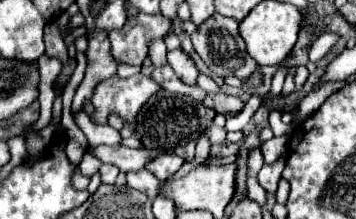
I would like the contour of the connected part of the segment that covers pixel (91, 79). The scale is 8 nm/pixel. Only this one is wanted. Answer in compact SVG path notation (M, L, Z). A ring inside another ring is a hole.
M90 31L88 33L88 67L84 81L76 89L74 101L72 101L72 113L84 111L84 103L92 99L92 91L100 81L106 81L116 73L116 63L110 55L110 41L106 31Z

